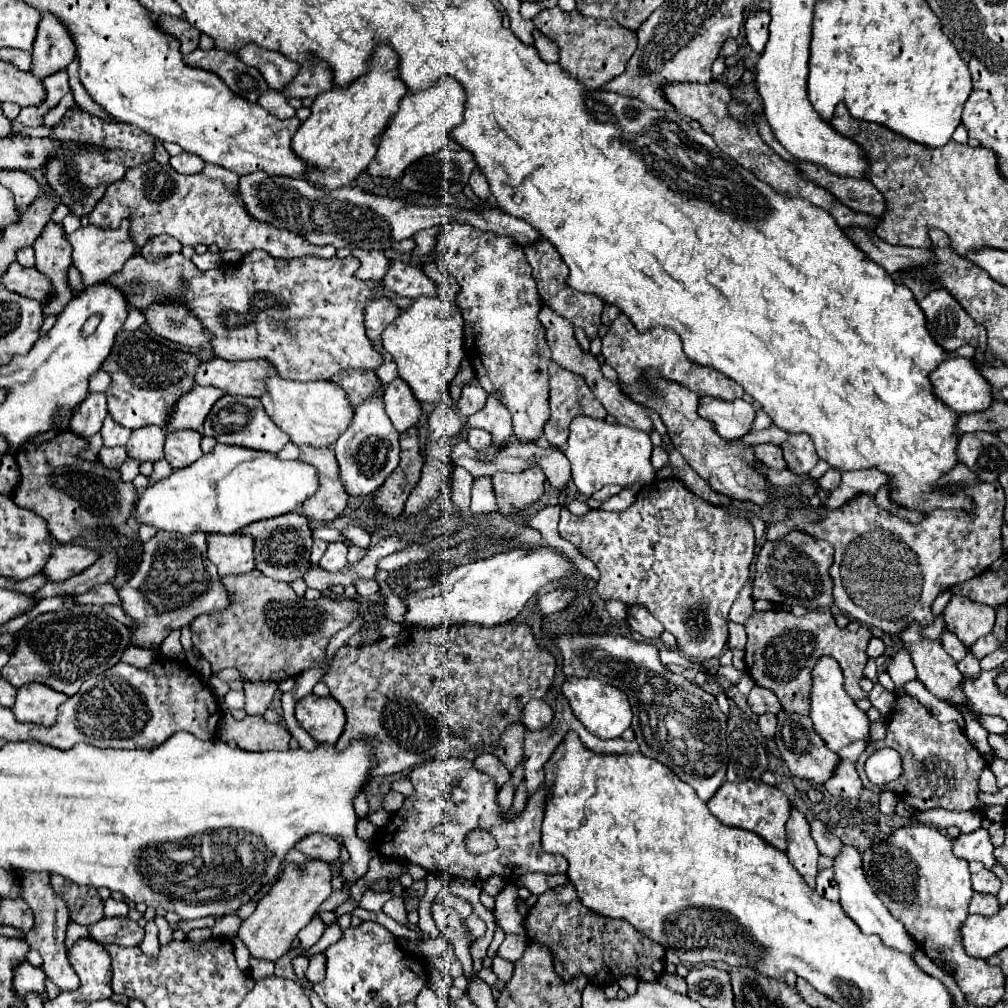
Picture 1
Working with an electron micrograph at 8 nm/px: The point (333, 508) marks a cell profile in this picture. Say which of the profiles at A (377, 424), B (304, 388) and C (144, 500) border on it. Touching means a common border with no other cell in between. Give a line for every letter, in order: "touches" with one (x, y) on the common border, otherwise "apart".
A: touches (339, 472)
B: touches (314, 446)
C: touches (316, 474)

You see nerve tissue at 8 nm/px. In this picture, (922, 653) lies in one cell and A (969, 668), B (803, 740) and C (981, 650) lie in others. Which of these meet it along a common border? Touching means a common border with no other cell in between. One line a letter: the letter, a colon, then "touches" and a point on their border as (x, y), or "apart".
A: touches (959, 670)
B: apart
C: apart

